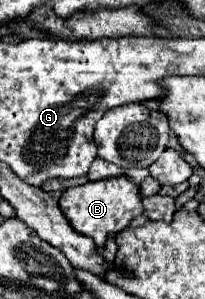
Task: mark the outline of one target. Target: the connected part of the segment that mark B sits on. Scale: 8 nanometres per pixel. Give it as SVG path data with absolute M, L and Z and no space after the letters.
M125 176L109 178L101 182L87 182L83 186L67 188L59 198L59 208L69 220L71 228L83 236L93 238L97 248L101 248L111 234L125 230L135 216L143 214L141 196L137 194L137 184Z

